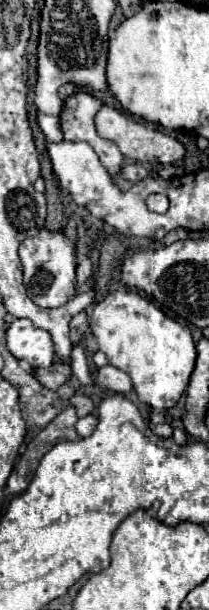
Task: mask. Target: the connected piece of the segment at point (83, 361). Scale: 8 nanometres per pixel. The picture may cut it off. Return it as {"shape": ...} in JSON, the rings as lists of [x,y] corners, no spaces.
{"shape":[[[73,344],[73,348],[71,348],[71,368],[73,368],[73,374],[79,378],[81,385],[88,386],[93,384],[87,358],[79,344]]]}

